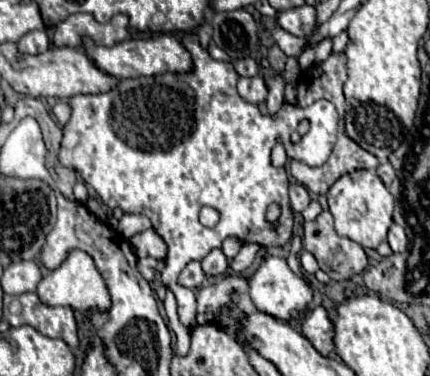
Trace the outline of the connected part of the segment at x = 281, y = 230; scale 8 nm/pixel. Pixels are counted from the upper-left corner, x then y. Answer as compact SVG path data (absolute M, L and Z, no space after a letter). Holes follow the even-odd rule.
M195 32L185 34L181 44L191 52L191 72L123 78L109 92L73 96L69 100L73 114L63 126L59 160L63 166L81 172L83 180L93 186L109 208L121 208L125 214L143 214L151 220L155 232L169 248L161 282L175 294L181 324L195 328L195 294L177 284L177 276L189 262L203 260L213 248L221 248L225 238L237 238L243 244L259 244L263 248L281 248L291 240L293 210L287 196L287 172L285 168L275 168L271 164L271 152L277 142L287 150L287 144L291 144L289 134L297 128L303 114L297 104L287 102L273 116L261 114L257 104L239 96L235 88L239 76L231 62L213 60L199 44ZM271 202L281 204L281 224L277 230L265 220L265 210ZM203 206L215 208L221 216L213 228L199 224L199 210Z

